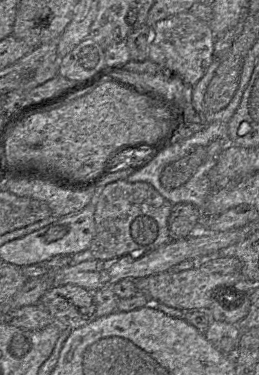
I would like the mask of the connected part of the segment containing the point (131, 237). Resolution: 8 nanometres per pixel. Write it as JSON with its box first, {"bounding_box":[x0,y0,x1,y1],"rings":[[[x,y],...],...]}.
{"bounding_box":[89,179,172,260],"rings":[[[125,179],[98,188],[94,213],[95,234],[89,247],[94,259],[111,260],[129,254],[142,254],[172,241],[168,226],[172,206],[146,182],[130,183]]]}

